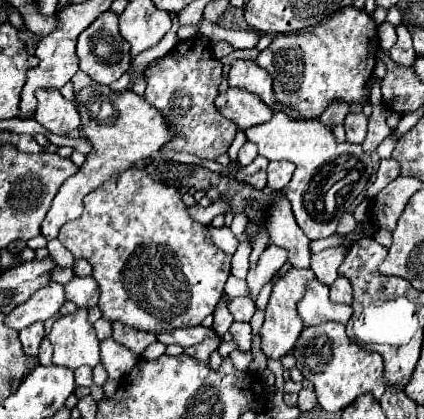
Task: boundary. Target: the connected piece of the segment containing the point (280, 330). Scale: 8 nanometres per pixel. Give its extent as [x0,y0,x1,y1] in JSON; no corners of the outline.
[260,269,314,359]

